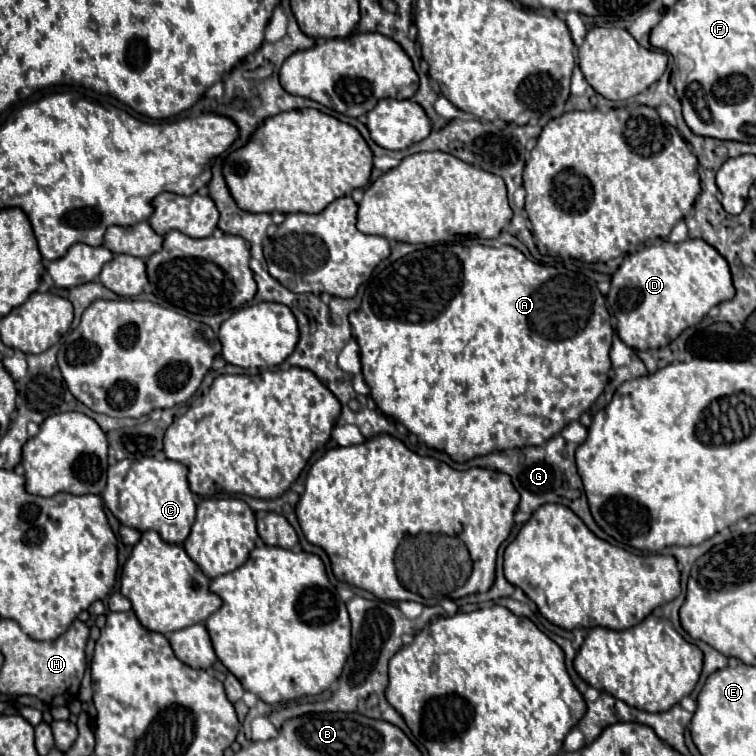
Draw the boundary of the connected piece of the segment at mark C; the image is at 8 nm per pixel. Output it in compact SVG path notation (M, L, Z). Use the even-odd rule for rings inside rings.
M120 460L108 468L108 484L102 492L102 500L124 526L140 532L156 530L164 542L182 544L190 534L196 512L186 474L186 466L174 460Z

